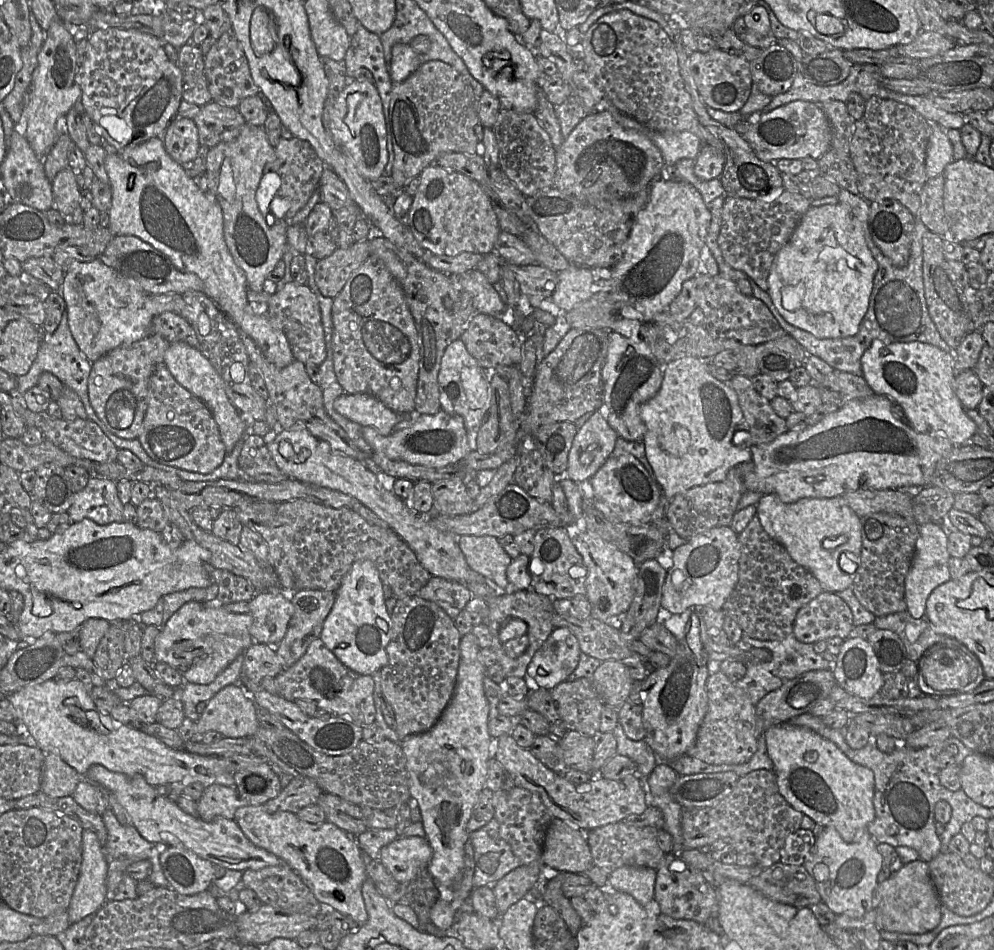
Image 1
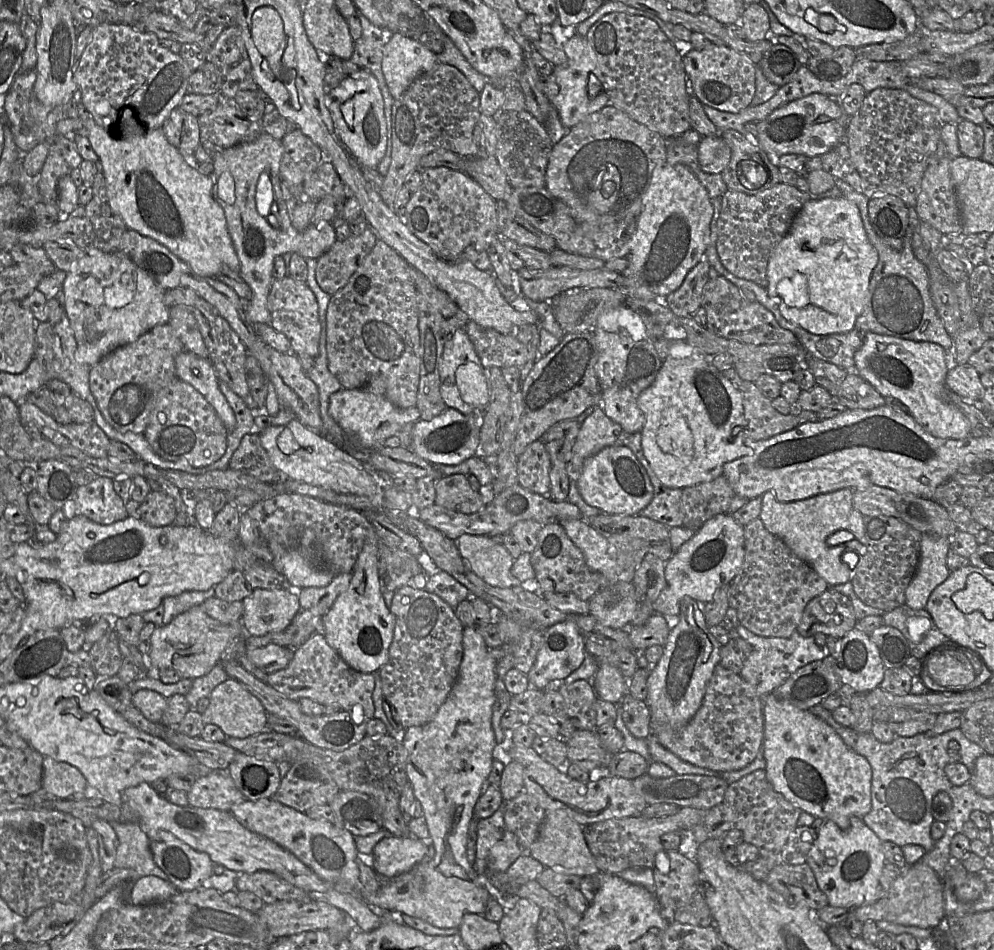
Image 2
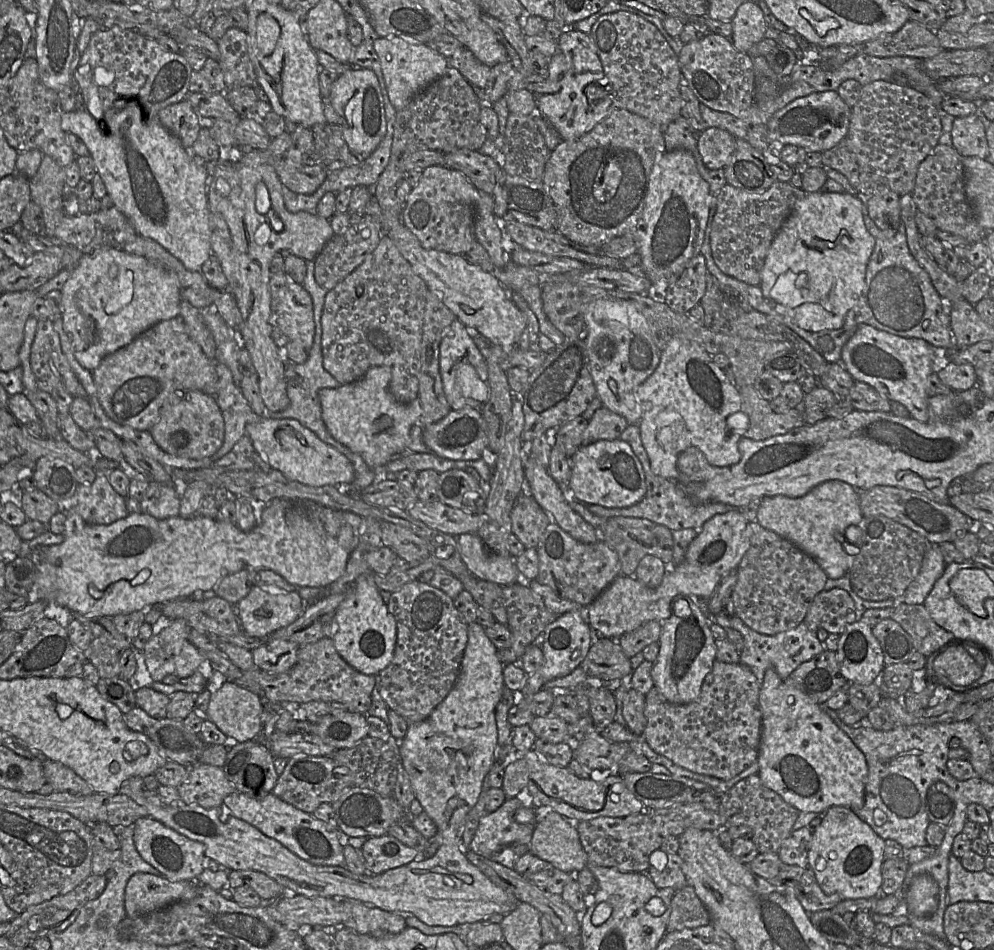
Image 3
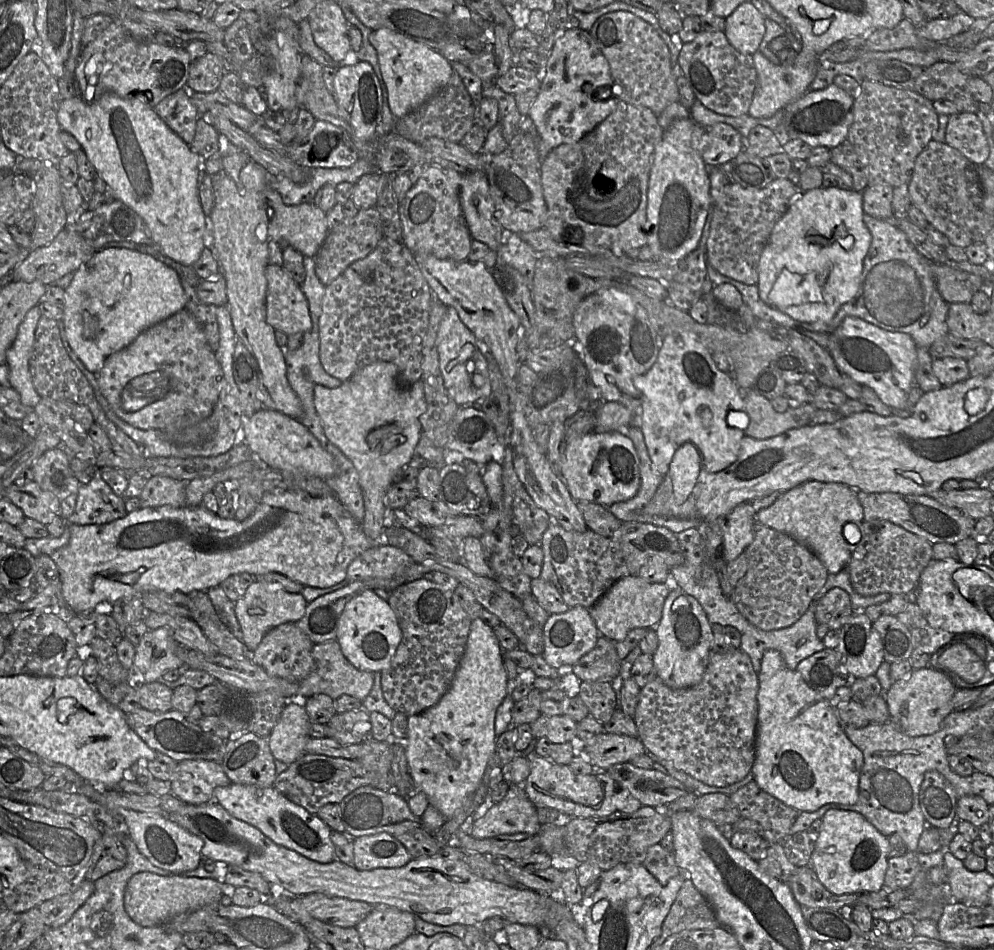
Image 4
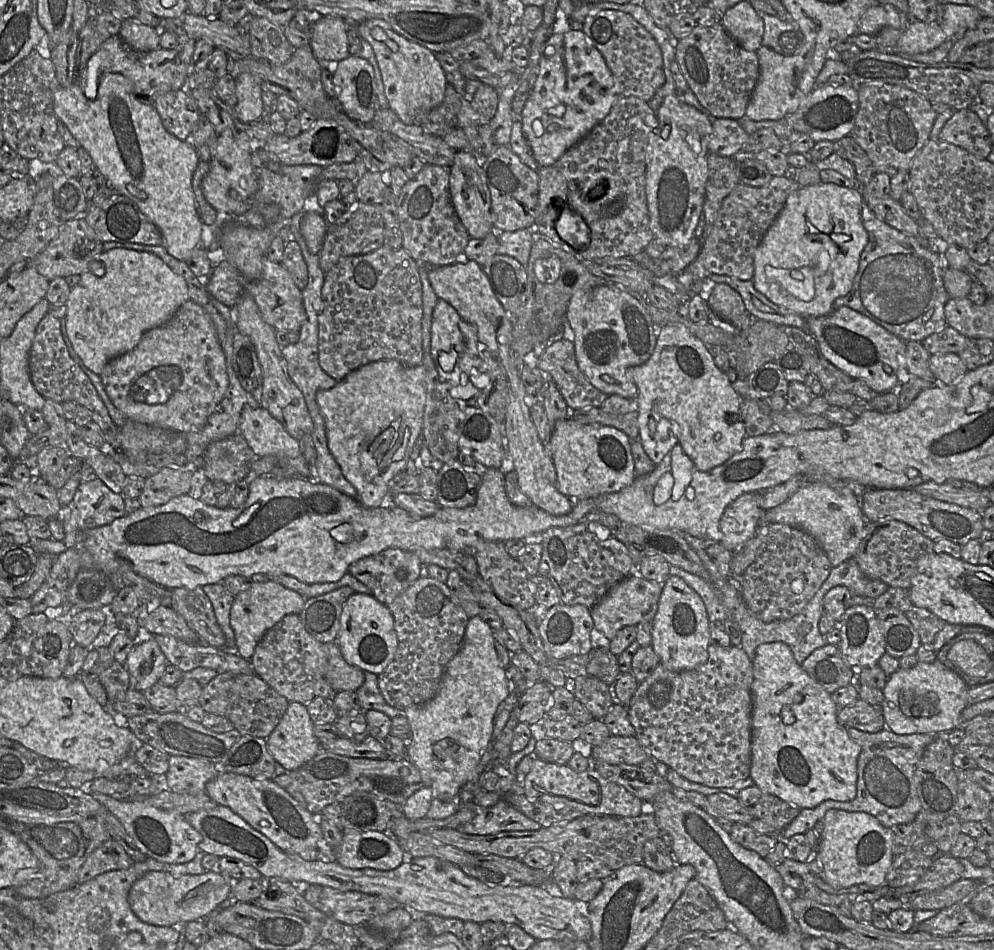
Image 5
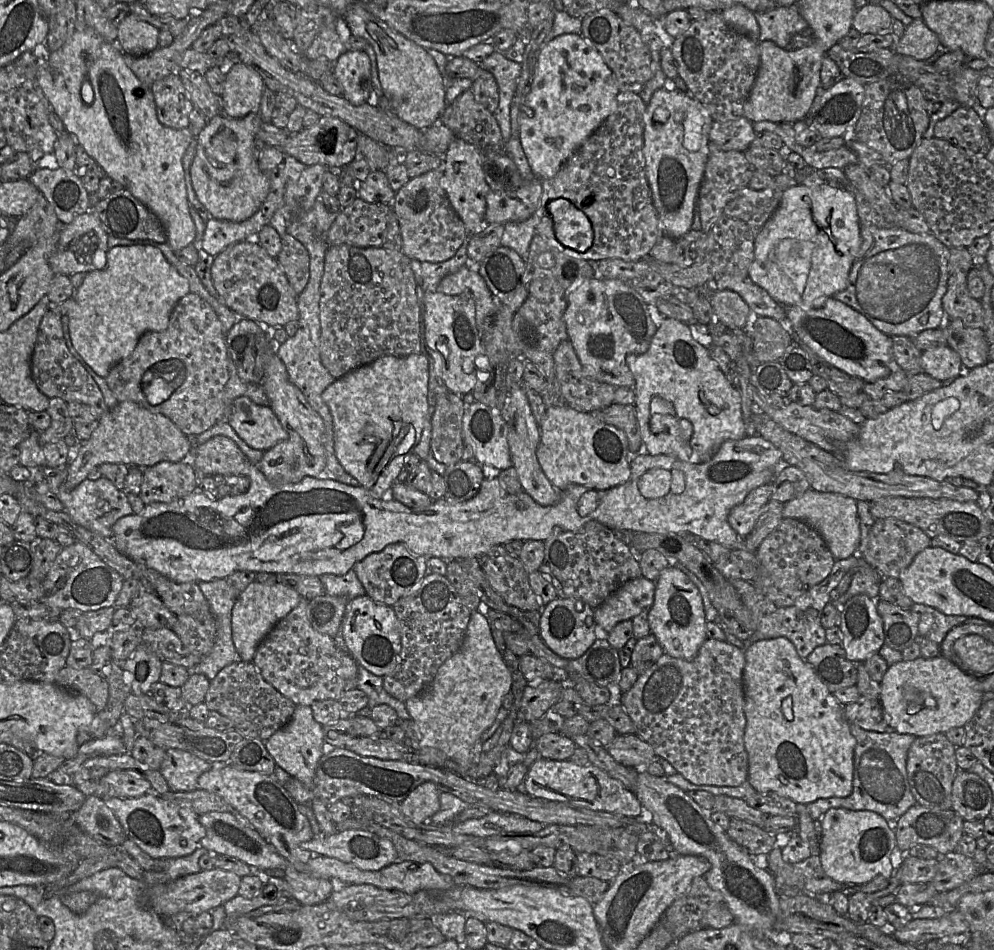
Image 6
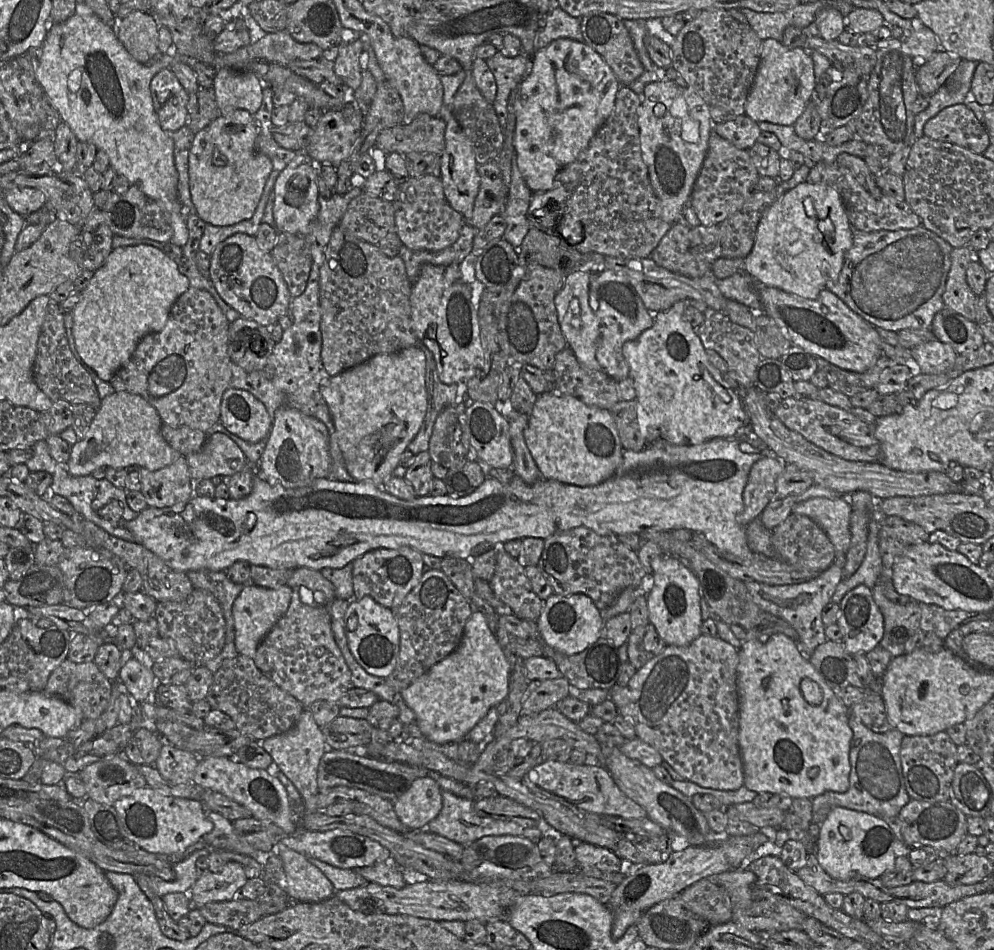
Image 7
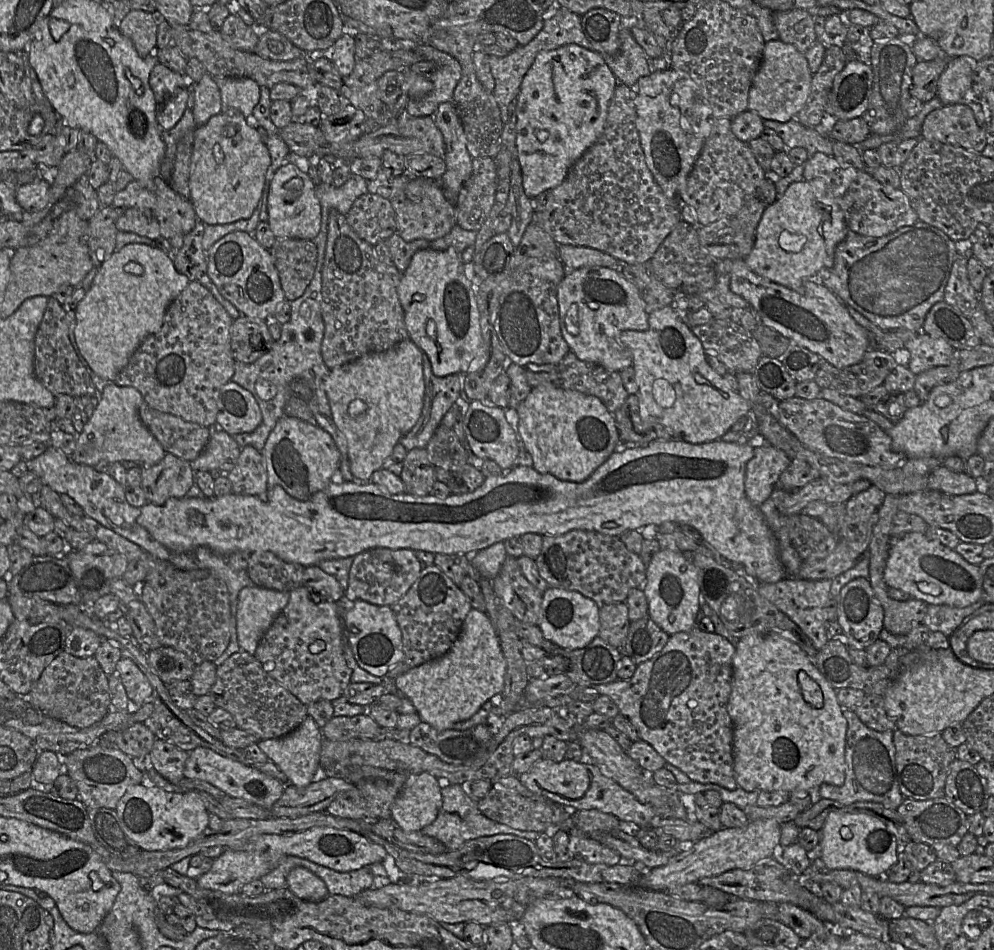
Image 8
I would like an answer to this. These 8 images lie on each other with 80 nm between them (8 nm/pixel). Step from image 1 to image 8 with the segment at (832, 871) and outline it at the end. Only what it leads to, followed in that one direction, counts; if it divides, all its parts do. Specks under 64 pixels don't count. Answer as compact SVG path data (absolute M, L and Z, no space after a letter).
M830 812L819 833L820 858L829 869L849 869L883 877L898 860L895 834L876 817L863 813Z

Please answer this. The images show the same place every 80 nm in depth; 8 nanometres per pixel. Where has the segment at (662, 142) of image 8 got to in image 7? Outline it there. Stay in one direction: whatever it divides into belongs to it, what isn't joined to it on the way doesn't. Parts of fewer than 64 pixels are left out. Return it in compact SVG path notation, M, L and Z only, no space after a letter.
M669 79L651 82L644 88L638 108L638 125L642 159L648 168L652 188L662 205L663 219L675 223L682 220L695 180L705 159L713 122L705 101L689 86L682 87Z

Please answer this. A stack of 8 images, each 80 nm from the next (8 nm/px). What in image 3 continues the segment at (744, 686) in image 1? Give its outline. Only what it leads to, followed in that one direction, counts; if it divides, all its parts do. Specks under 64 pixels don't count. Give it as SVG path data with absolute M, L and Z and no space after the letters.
M725 611L717 615L708 613L706 618L709 619L709 624L716 622L725 629L733 628L741 633L744 647L740 652L740 663L750 668L760 686L767 669L773 668L779 677L785 680L800 664L827 650L824 642L818 640L816 631L809 629L803 621L790 630L774 635L765 635L748 627L738 616L729 616Z

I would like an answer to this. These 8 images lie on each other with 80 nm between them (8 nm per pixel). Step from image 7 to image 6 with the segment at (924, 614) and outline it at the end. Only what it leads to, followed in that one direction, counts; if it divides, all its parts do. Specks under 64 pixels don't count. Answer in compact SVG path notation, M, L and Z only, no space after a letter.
M913 604L911 611L919 617L919 635L939 645L953 628L966 624L968 618L960 615L946 615L924 604Z

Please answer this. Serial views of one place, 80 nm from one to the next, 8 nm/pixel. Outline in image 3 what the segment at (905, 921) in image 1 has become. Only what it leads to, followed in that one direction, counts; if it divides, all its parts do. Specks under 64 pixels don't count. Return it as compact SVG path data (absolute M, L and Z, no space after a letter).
M920 875L914 878L908 890L906 901L901 901L901 909L893 915L907 915L909 911L918 917L929 917L938 908L939 887L930 875Z

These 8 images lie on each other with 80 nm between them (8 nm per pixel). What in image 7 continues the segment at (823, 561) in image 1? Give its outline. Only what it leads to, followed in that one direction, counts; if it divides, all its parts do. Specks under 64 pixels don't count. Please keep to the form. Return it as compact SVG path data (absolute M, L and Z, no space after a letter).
M848 496L835 499L815 497L796 504L792 513L807 516L815 521L828 535L836 553L846 553L851 541L852 510Z

